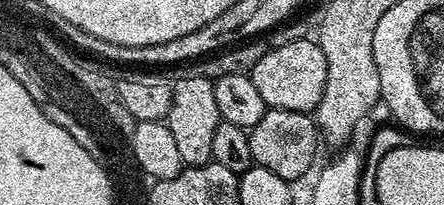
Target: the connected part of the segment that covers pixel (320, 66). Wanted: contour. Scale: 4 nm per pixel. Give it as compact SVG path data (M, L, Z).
M304 38L285 42L285 46L271 48L269 54L265 54L265 58L261 58L257 66L253 66L249 75L267 108L297 110L311 114L319 107L321 94L325 94L327 63L318 42Z

